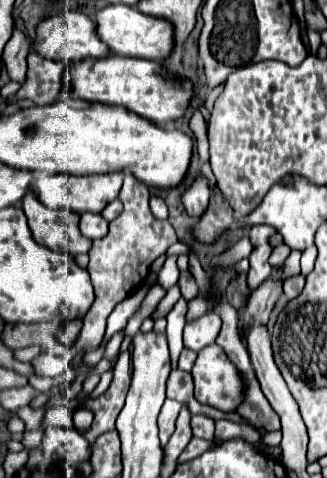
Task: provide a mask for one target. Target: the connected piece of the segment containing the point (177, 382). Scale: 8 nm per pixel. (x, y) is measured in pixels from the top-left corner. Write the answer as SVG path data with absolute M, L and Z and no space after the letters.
M173 369L167 381L167 397L179 401L181 405L187 405L187 409L191 411L191 415L211 415L215 421L221 419L221 411L209 407L209 405L201 405L195 397L193 397L193 379L189 373Z

